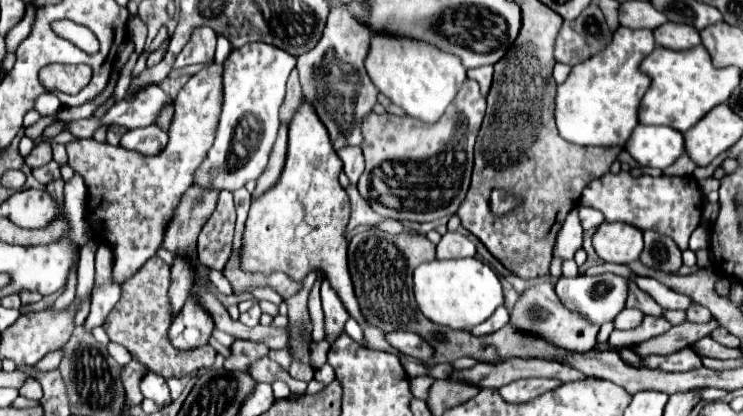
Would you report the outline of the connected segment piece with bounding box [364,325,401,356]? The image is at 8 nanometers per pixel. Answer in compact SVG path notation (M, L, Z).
M367 325L364 328L364 336L368 348L383 350L386 352L393 352L398 356L401 356L401 354L396 351L396 349L393 349L391 346L386 344L385 334L378 328Z

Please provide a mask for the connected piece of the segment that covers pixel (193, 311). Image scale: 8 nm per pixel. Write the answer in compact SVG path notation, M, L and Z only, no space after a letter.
M188 297L182 311L172 321L168 337L176 349L192 351L210 341L212 329L214 329L212 317L196 303L194 297Z

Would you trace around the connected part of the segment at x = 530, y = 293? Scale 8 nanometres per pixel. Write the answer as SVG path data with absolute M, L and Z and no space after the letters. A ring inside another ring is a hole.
M550 279L536 283L536 285L528 287L524 293L520 293L520 297L518 297L518 301L510 313L510 325L514 325L524 335L546 339L552 345L568 349L568 351L590 351L592 347L596 347L598 327L588 325L576 313L566 311L566 307L556 297L554 283Z

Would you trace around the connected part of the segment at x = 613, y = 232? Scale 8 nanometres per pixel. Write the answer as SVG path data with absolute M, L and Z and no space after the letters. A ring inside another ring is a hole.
M602 223L594 233L594 249L608 263L636 261L642 245L642 231L626 223Z

